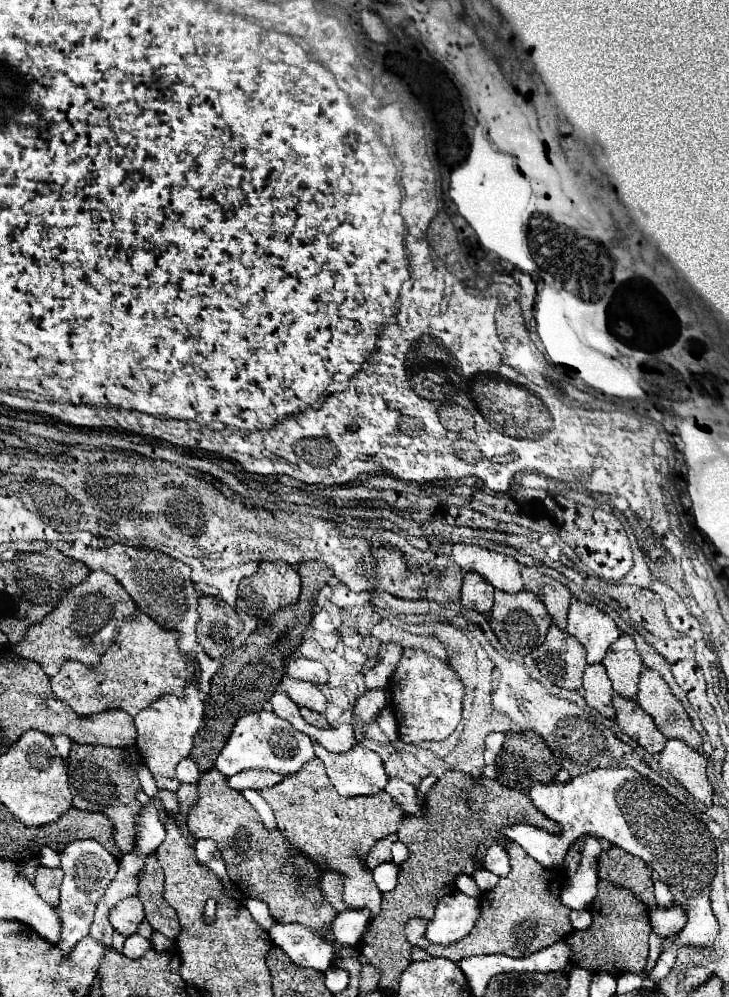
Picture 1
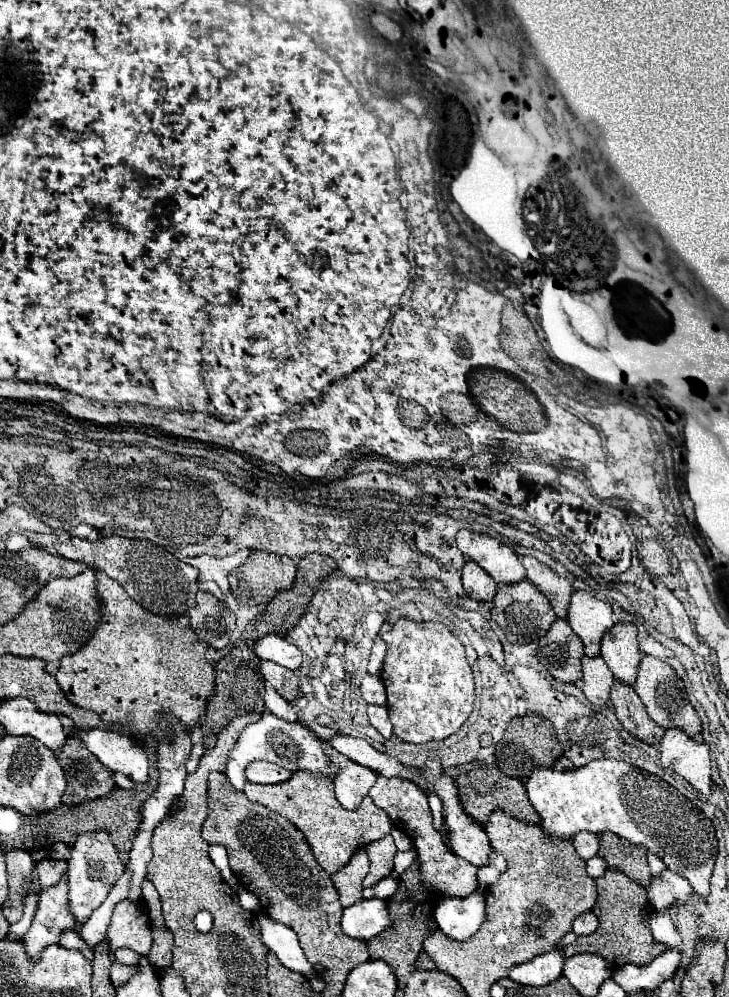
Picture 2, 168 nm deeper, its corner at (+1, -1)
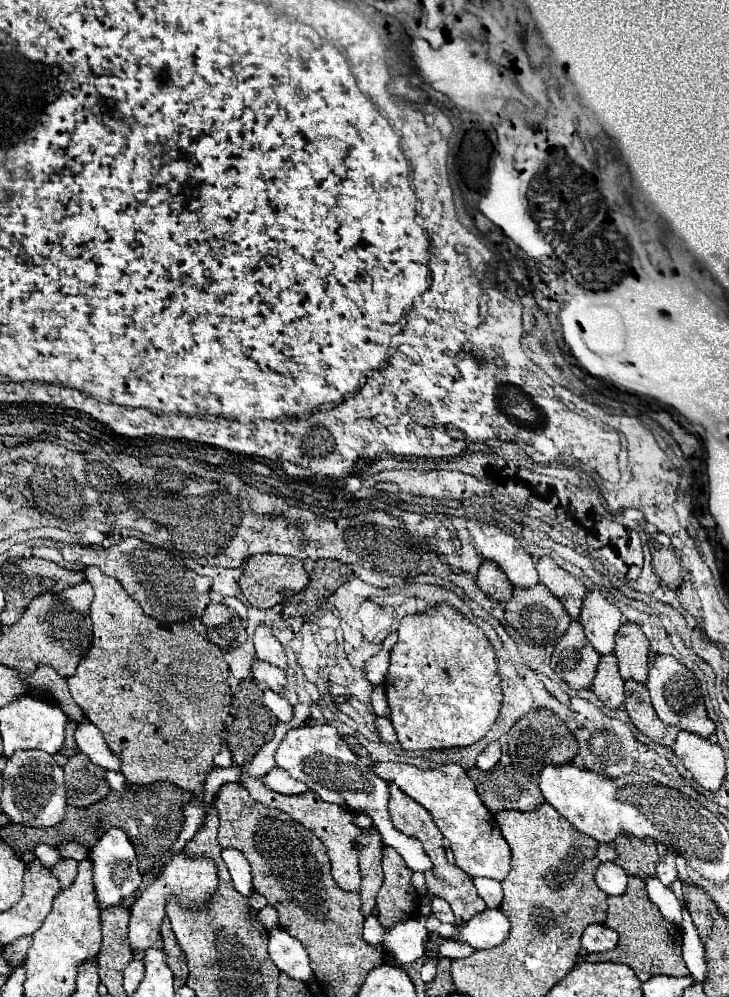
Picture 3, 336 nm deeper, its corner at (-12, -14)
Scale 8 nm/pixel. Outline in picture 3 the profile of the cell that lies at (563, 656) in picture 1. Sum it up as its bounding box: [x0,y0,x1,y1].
[552,621,600,689]

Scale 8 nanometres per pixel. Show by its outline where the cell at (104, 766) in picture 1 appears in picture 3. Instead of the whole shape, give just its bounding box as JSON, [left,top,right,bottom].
[64,753,112,807]

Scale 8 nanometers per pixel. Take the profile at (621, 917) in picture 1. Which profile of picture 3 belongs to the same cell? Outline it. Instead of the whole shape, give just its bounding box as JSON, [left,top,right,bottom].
[584,877,688,981]

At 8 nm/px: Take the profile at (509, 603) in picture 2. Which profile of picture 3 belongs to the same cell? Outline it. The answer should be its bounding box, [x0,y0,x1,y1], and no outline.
[504,583,570,645]

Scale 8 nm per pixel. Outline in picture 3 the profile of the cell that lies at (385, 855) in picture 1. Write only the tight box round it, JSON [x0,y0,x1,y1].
[376,847,418,927]

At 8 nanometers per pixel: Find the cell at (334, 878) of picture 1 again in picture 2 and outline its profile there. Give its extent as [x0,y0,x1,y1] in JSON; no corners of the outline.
[331,848,371,908]

